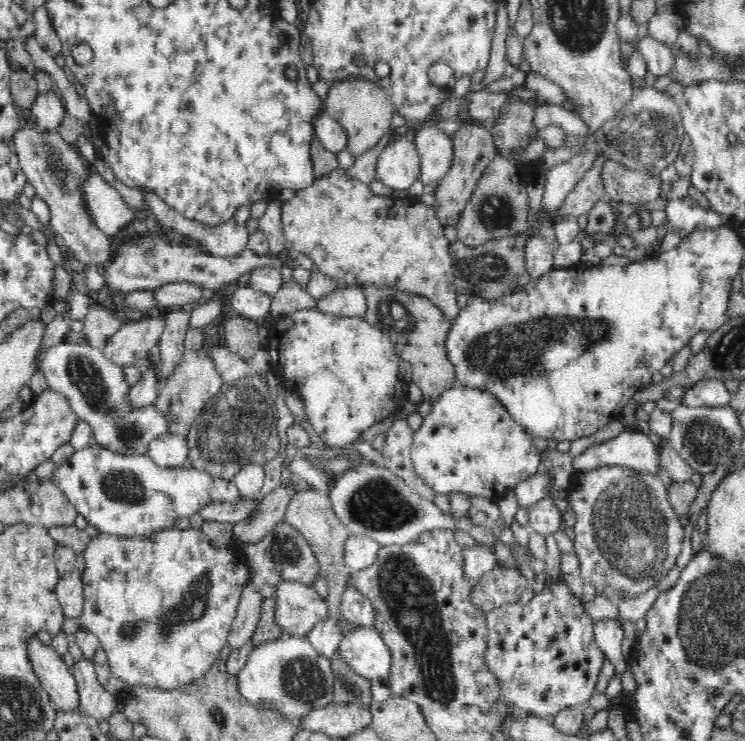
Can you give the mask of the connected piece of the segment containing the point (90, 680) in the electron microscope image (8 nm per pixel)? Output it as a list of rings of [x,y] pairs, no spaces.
[[[81,658],[70,668],[76,681],[79,705],[99,722],[118,710],[120,697],[112,695],[102,682],[98,681],[94,664]]]

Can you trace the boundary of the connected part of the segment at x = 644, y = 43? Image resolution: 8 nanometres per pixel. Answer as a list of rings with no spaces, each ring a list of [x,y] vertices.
[[[646,36],[638,41],[636,50],[640,53],[648,74],[654,78],[668,76],[674,72],[674,49],[664,43],[654,41]]]

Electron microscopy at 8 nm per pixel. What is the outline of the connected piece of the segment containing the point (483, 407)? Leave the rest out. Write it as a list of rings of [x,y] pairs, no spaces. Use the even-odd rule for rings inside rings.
[[[457,384],[447,389],[438,402],[431,406],[431,412],[421,419],[420,428],[415,431],[411,449],[413,472],[422,483],[438,493],[459,491],[466,494],[481,494],[493,500],[503,497],[507,488],[542,469],[542,456],[534,444],[535,437],[529,435],[501,402],[487,391],[478,391]]]

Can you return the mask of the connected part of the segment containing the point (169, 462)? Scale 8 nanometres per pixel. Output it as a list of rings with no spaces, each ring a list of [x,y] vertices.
[[[166,432],[148,443],[145,456],[158,468],[179,469],[189,459],[187,442],[182,435]]]

